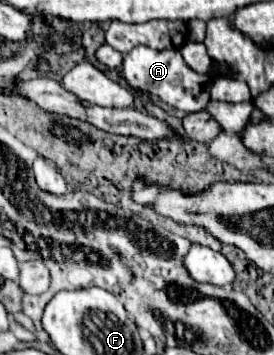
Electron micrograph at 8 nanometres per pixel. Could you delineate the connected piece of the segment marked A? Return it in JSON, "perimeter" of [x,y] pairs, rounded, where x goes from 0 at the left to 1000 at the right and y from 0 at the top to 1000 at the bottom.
{"perimeter":[[[533,127],[489,132],[453,161],[445,189],[431,194],[431,211],[460,228],[460,239],[474,239],[482,251],[547,262],[547,268],[591,279],[599,290],[613,290],[613,296],[672,313],[672,318],[715,318],[715,313],[737,313],[752,301],[752,290],[766,285],[766,234],[774,234],[781,206],[803,211],[825,200],[781,177],[766,211],[723,211],[715,200],[701,200],[679,183],[657,144],[642,144],[642,138],[569,144],[569,138],[547,138]]]}

